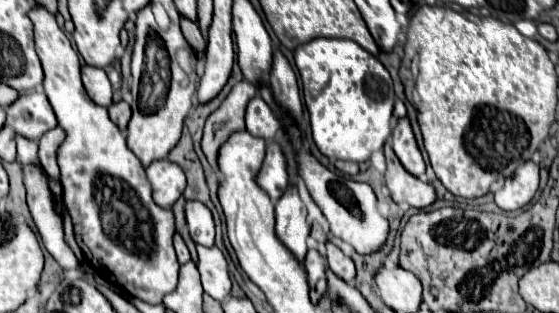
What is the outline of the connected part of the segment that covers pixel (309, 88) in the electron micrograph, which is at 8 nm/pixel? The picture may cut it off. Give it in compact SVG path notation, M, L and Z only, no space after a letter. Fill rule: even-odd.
M312 39L304 45L294 49L294 63L302 79L304 101L310 113L310 127L312 139L322 155L330 161L366 161L372 151L380 151L384 141L390 135L390 121L392 121L392 107L394 107L394 87L390 73L384 65L364 51L358 43L348 39Z

